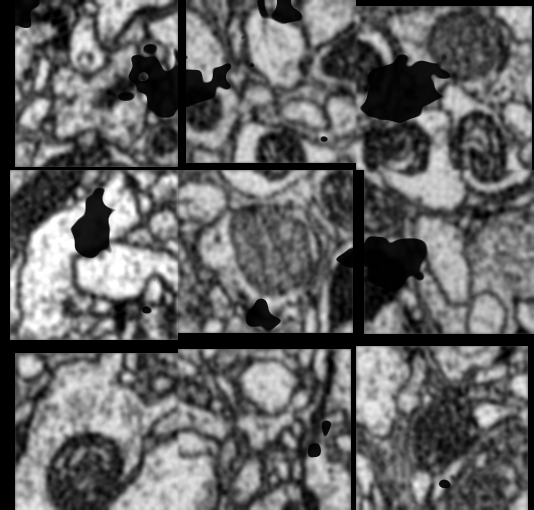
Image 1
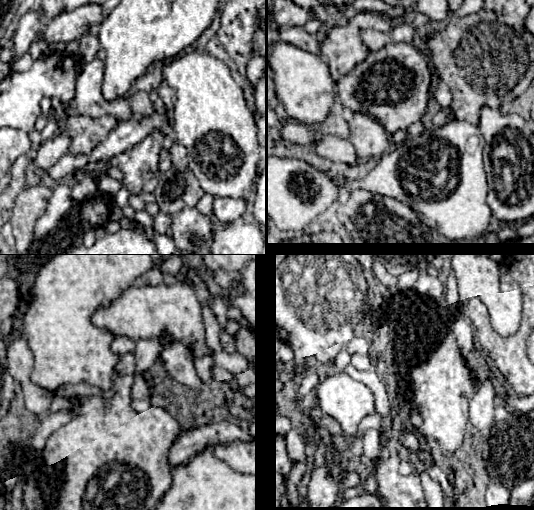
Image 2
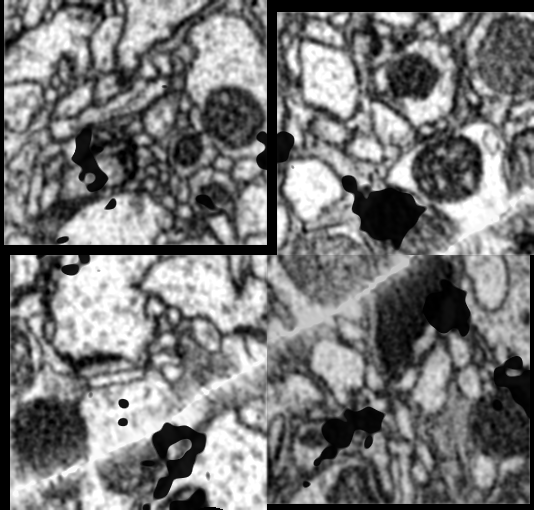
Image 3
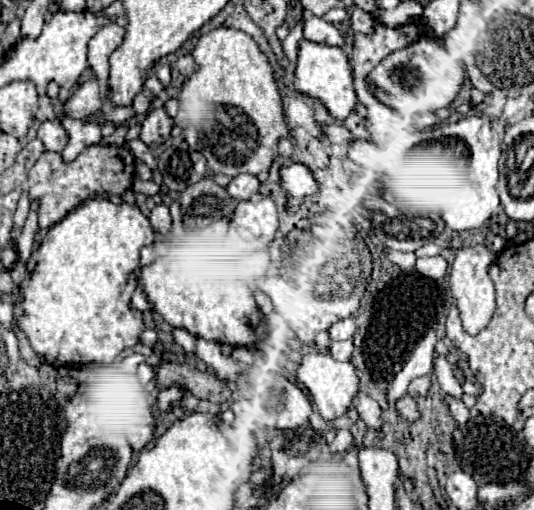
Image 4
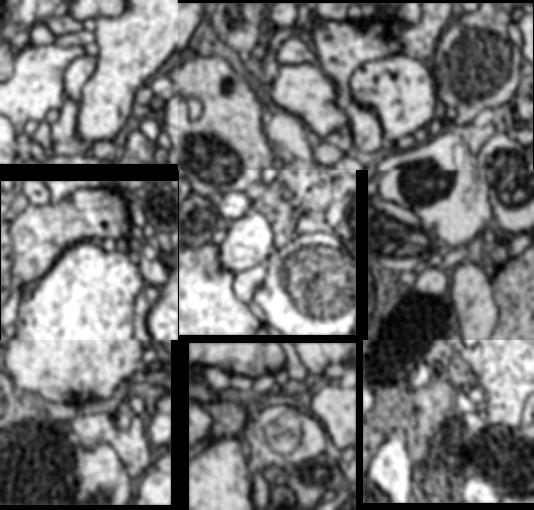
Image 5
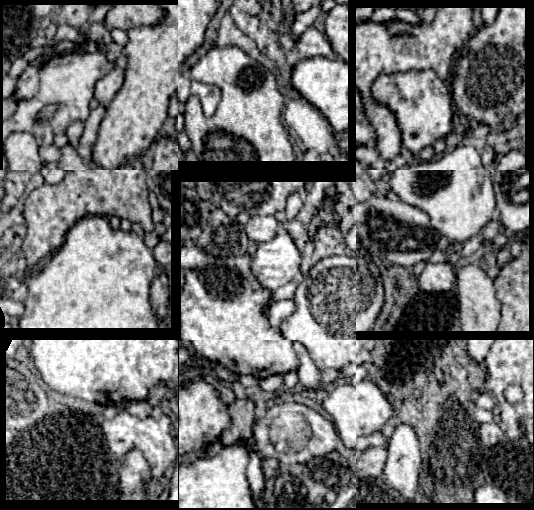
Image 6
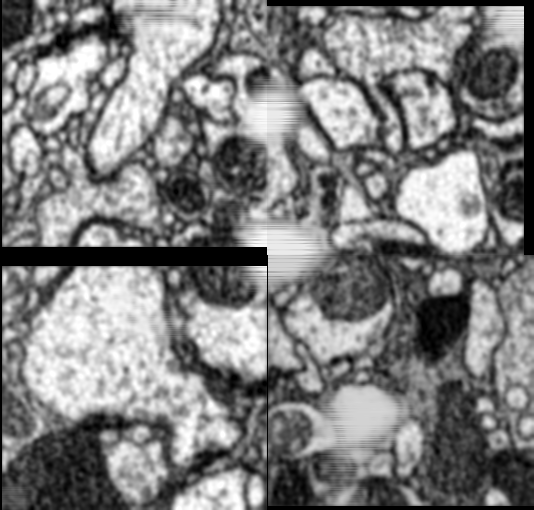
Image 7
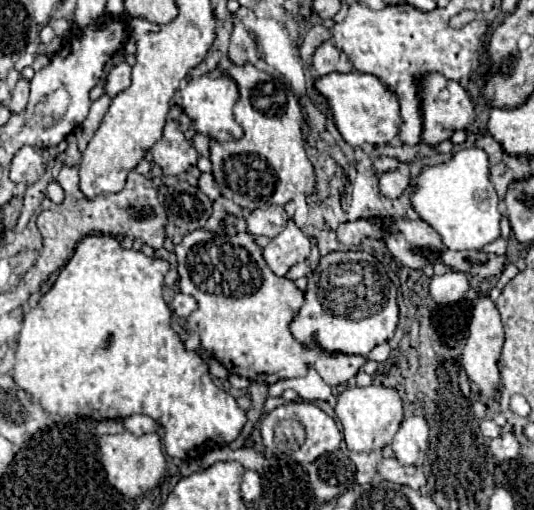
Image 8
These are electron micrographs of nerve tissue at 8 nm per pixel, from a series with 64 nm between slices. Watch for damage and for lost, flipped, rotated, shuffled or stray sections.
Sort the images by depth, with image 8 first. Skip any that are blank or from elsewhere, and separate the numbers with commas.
8, 7, 6, 5, 4, 3, 2, 1

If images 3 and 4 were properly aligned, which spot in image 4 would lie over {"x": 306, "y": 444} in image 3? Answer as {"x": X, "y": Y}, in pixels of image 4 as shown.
{"x": 284, "y": 454}

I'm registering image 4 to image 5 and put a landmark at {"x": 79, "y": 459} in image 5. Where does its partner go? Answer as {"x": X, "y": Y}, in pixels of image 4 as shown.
{"x": 77, "y": 428}

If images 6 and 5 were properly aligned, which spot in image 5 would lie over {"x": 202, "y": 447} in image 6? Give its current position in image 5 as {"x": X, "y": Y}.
{"x": 195, "y": 450}

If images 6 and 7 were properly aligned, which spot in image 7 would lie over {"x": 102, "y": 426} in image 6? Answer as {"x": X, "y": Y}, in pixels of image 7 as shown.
{"x": 99, "y": 447}

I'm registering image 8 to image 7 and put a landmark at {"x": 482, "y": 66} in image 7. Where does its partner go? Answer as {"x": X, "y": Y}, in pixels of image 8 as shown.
{"x": 493, "y": 60}

